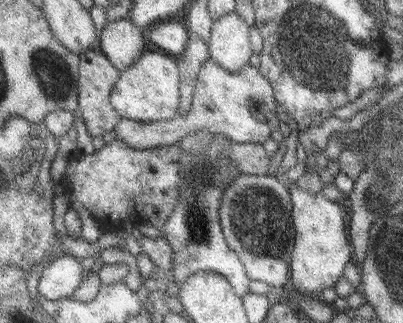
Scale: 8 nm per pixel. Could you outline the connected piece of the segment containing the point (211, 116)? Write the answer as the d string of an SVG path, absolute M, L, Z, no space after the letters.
M211 59L203 61L197 73L192 91L192 100L184 116L175 117L167 123L137 123L123 119L114 127L116 140L132 149L170 146L187 134L206 131L219 134L234 144L262 144L273 131L277 131L278 120L275 112L271 85L256 67L249 64L235 72L227 71Z

